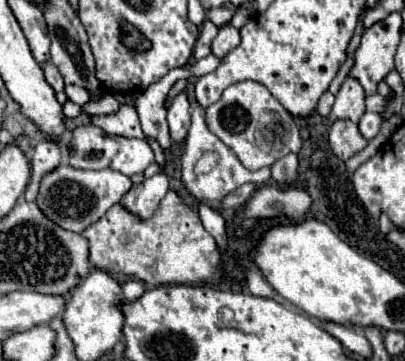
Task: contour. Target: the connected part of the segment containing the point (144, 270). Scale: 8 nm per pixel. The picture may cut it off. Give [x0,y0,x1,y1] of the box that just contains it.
[81,192,221,286]

